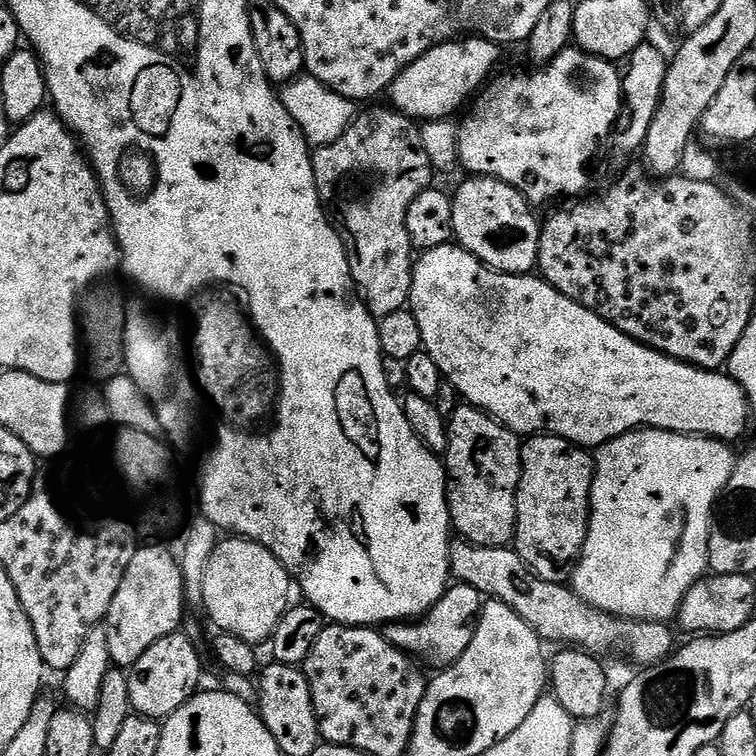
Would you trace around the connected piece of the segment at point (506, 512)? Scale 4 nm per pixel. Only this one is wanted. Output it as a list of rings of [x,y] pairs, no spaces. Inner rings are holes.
[[[464,402],[447,419],[448,450],[443,457],[448,474],[448,509],[457,537],[483,548],[506,548],[516,538],[516,491],[520,481],[521,437],[489,416],[482,408]]]

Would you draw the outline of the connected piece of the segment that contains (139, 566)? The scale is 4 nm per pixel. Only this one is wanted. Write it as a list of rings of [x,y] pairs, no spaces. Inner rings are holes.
[[[148,543],[152,544],[145,548],[144,545],[137,547],[134,558],[130,558],[130,566],[126,566],[122,586],[118,586],[118,594],[114,594],[114,602],[110,602],[106,617],[112,663],[125,670],[138,662],[138,658],[142,658],[142,654],[146,654],[146,650],[150,650],[154,642],[181,631],[186,620],[184,575],[179,559],[174,552],[172,556],[170,549],[160,545],[163,543]]]

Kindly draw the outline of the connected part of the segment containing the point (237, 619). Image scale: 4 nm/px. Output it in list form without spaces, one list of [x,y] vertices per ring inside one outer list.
[[[224,538],[220,543],[216,545],[214,554],[210,558],[210,562],[206,566],[206,582],[204,583],[204,602],[202,605],[203,611],[208,611],[208,616],[217,624],[221,633],[228,633],[230,635],[237,636],[240,639],[244,639],[246,643],[253,646],[260,646],[260,643],[271,641],[272,632],[278,626],[278,622],[283,618],[285,612],[290,607],[290,601],[288,601],[288,595],[291,594],[293,588],[294,592],[294,580],[289,572],[284,568],[282,562],[278,562],[278,558],[270,550],[266,550],[263,544],[259,544],[257,540],[245,540],[243,538]]]

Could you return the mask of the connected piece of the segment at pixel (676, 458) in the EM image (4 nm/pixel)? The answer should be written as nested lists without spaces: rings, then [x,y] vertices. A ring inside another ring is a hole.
[[[637,430],[622,434],[595,449],[596,473],[592,479],[592,517],[588,523],[586,546],[582,550],[580,561],[576,564],[576,572],[570,581],[571,587],[583,600],[589,602],[605,600],[609,604],[605,604],[609,609],[619,610],[624,614],[660,614],[656,612],[665,612],[666,615],[675,617],[679,613],[680,604],[686,598],[688,591],[709,571],[708,534],[714,519],[714,509],[717,500],[720,499],[721,492],[728,485],[734,467],[734,455],[732,456],[732,452],[728,448],[731,447],[707,436],[689,436],[683,432]]]

